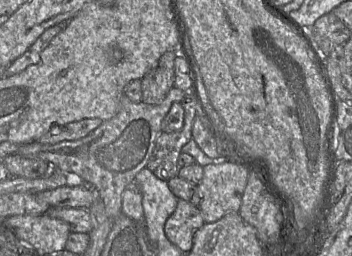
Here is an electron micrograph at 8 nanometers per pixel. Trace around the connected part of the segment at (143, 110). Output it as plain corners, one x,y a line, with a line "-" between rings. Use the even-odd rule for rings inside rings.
174,86
162,103
149,105
144,102
134,103
123,93
118,114
112,119
104,121
102,125
86,137
73,141
62,141
56,144
31,142
21,145
16,154
25,158
47,161
51,163
54,168
62,172
73,172
80,176
85,184
92,186
96,190
97,198
103,201
107,215
111,219
116,218
122,213
122,194
128,186
133,185
136,174
146,167
153,152
156,139
162,132
162,123
166,114
172,104
174,102
181,102
186,94
187,92

